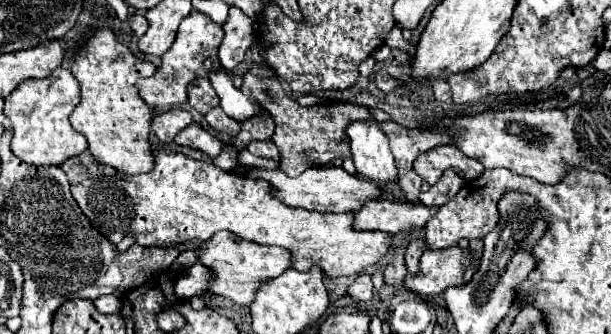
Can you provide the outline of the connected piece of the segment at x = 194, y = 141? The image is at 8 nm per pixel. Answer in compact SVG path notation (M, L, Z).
M191 122L185 130L175 136L175 142L180 146L198 149L208 155L209 159L217 157L221 151L222 143L213 134L209 134L201 124Z

